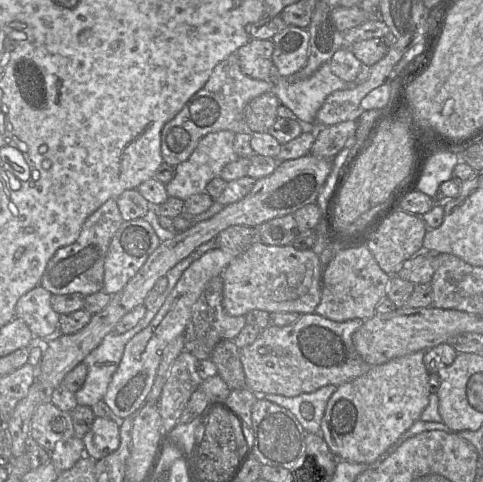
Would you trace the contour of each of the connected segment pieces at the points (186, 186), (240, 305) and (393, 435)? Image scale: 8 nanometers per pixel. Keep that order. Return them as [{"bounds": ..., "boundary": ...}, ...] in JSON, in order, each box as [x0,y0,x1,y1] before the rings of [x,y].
[{"bounds":[166,130,239,201],"boundary":[[[229,130],[212,132],[201,138],[190,157],[175,167],[175,176],[166,184],[168,195],[185,201],[190,196],[205,191],[212,179],[221,177],[221,172],[228,163],[239,158],[234,150],[234,139],[235,133]]]},{"bounds":[222,241,322,316],"boundary":[[[257,241],[222,272],[222,304],[231,316],[245,316],[252,310],[314,313],[322,297],[322,273],[320,257],[313,249],[298,250],[292,244],[273,246]]]},{"bounds":[320,351,429,464],"boundary":[[[417,351],[372,366],[367,373],[339,385],[329,398],[321,420],[320,434],[338,460],[371,464],[392,446],[415,422],[429,403],[429,373],[424,364],[426,351]]]}]

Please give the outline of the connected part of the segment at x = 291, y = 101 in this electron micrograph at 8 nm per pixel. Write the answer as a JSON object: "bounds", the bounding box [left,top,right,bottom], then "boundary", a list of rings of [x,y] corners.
{"bounds":[272,63,356,127],"boundary":[[[325,63],[310,77],[274,80],[272,92],[306,127],[315,127],[317,112],[325,99],[334,91],[352,89],[356,85],[355,81],[341,80]]]}

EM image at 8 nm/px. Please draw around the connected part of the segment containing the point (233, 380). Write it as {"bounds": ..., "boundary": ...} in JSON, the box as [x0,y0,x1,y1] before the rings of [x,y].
{"bounds":[210,340,247,390],"boundary":[[[233,340],[219,341],[213,349],[210,359],[217,367],[218,375],[231,390],[247,388],[240,361],[240,349]]]}

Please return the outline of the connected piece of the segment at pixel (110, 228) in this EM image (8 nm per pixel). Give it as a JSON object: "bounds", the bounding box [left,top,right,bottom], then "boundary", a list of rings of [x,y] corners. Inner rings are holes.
{"bounds":[40,199,123,297],"boundary":[[[108,199],[87,217],[77,240],[55,252],[46,266],[40,285],[52,294],[79,293],[86,297],[102,291],[108,248],[123,221],[117,200]]]}

